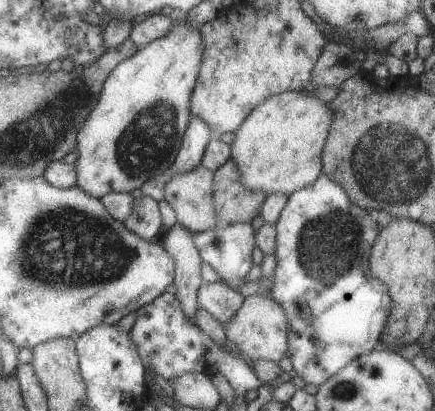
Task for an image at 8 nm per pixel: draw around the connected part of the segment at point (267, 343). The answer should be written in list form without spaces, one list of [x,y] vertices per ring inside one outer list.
[[[245,297],[241,308],[223,324],[225,338],[234,343],[246,358],[280,362],[287,354],[290,326],[285,311],[271,298]]]

